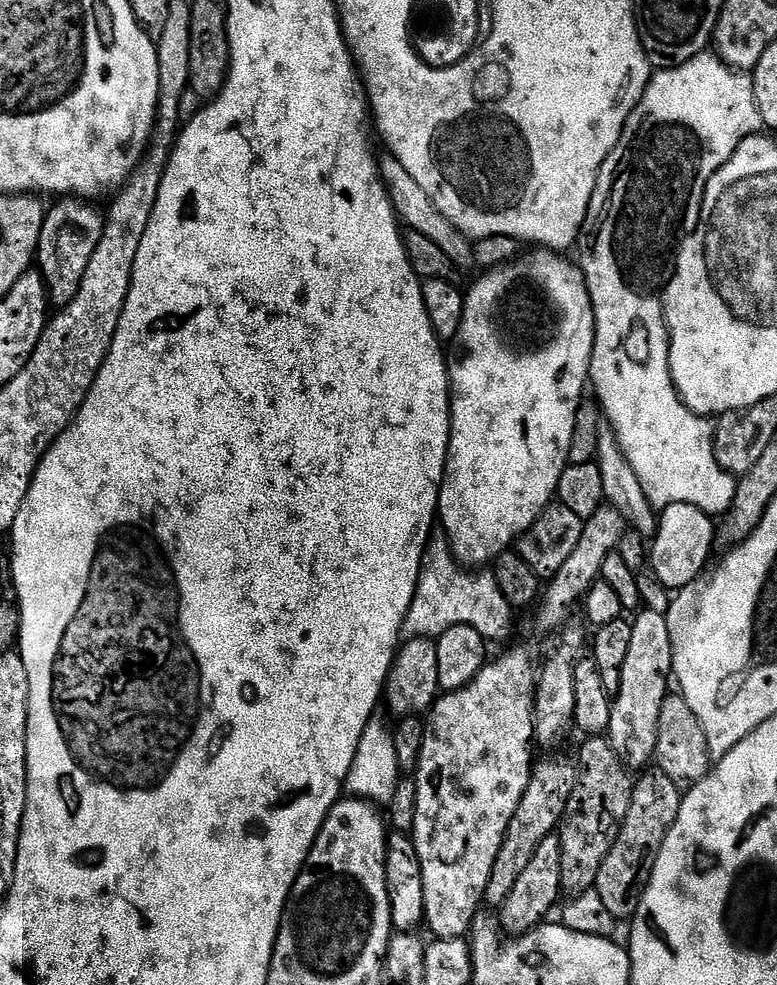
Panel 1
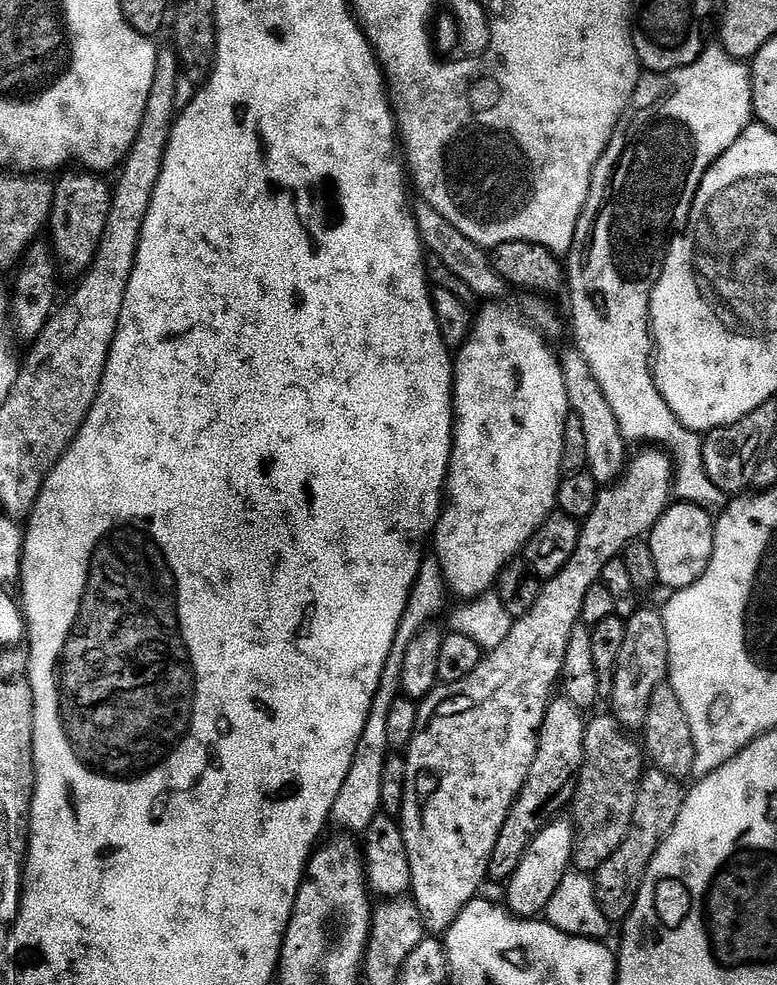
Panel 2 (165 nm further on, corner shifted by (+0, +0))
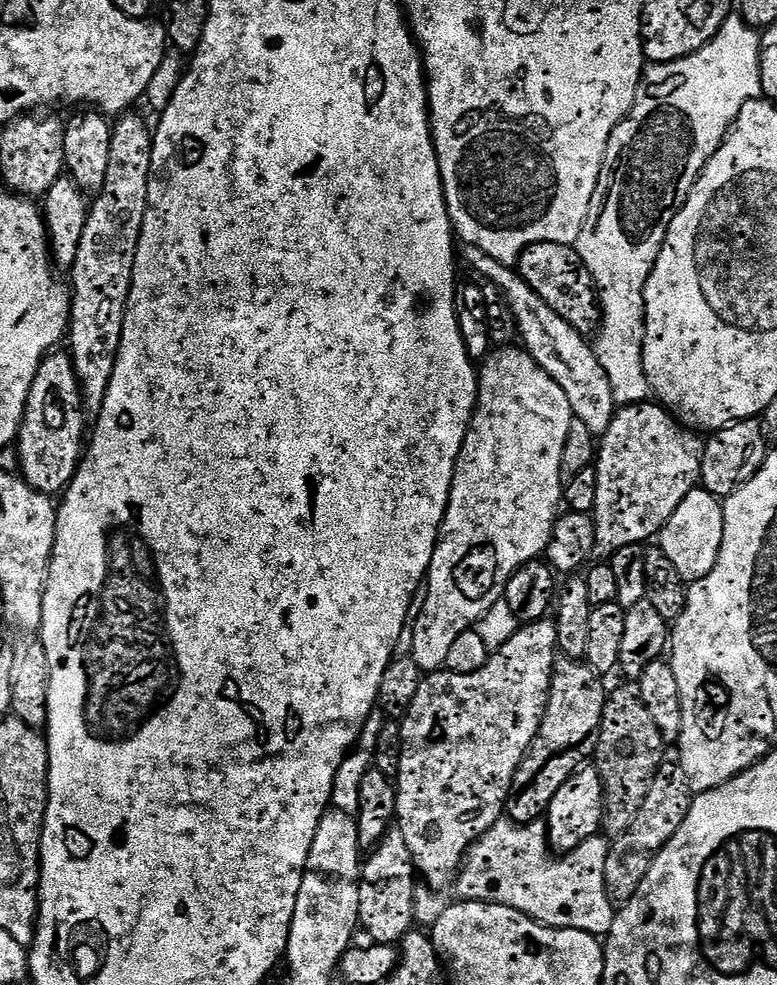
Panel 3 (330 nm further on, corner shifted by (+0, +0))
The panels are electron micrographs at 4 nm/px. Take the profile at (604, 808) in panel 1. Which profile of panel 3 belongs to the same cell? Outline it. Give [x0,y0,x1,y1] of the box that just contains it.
[594,691,665,837]

